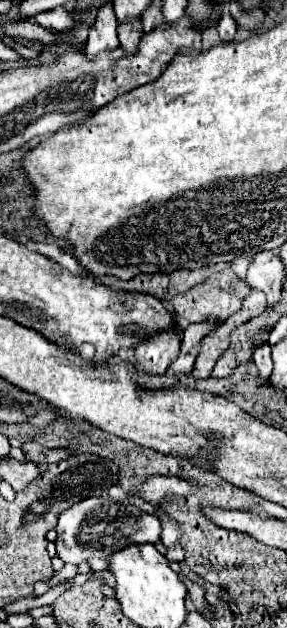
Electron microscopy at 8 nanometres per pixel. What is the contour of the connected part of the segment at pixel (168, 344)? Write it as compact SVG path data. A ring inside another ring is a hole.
M158 334L148 342L140 342L140 346L136 346L134 350L136 366L146 368L148 374L162 376L166 372L166 366L180 352L180 338L180 334Z

